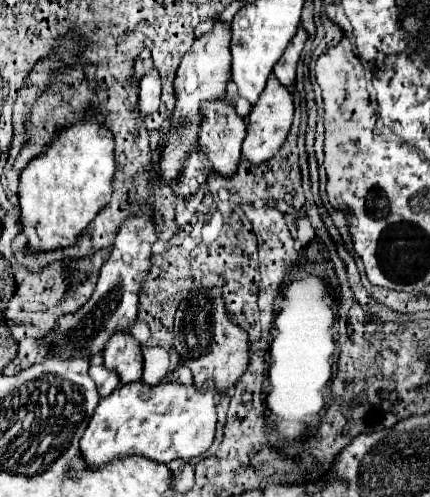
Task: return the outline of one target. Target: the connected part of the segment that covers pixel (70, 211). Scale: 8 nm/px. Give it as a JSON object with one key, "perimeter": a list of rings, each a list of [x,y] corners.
{"perimeter":[[[89,118],[59,132],[51,148],[23,170],[19,178],[19,226],[33,254],[73,246],[85,226],[109,204],[115,174],[113,146],[113,134]]]}

